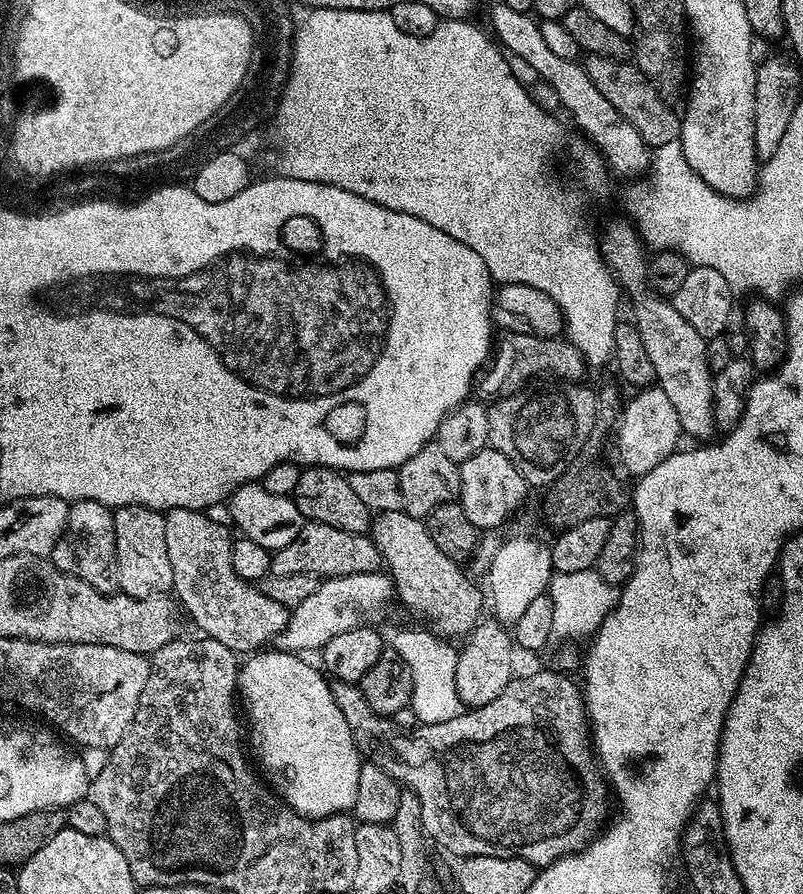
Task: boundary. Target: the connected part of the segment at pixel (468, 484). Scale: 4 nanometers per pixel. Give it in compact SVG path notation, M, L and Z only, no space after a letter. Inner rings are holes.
M486 447L478 450L474 458L466 458L462 462L460 469L460 495L458 502L462 510L466 510L466 518L478 530L484 528L500 528L516 511L520 508L520 503L527 498L530 493L530 485L522 478L518 466L506 458L492 447Z

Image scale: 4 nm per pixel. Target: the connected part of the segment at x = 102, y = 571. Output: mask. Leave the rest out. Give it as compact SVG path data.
M73 500L68 505L68 517L64 532L60 540L54 546L50 557L52 565L60 572L68 572L74 578L86 582L86 586L92 586L99 592L115 593L120 587L118 574L116 573L116 539L114 538L113 509L102 506L102 502L93 500Z

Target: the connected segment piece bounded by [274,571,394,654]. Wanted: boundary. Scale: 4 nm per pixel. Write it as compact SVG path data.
M383 571L321 579L314 594L291 609L288 624L274 641L275 647L293 654L309 654L315 648L322 650L330 638L346 634L346 630L379 625L391 600L394 600L394 585L391 576Z

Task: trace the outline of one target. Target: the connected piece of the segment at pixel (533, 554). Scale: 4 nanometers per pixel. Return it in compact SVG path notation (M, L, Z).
M512 536L495 547L486 575L492 587L491 603L492 600L496 603L495 619L505 626L515 625L516 620L522 618L526 606L548 591L548 583L554 575L552 549L547 543L543 544L532 536Z

